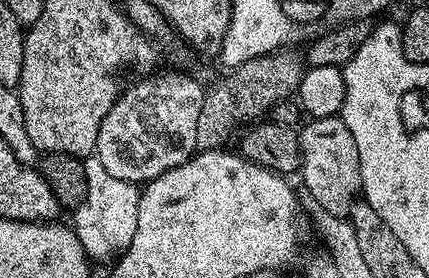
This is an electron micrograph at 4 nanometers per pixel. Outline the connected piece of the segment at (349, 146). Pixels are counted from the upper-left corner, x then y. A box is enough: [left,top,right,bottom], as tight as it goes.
[297,116,362,215]

